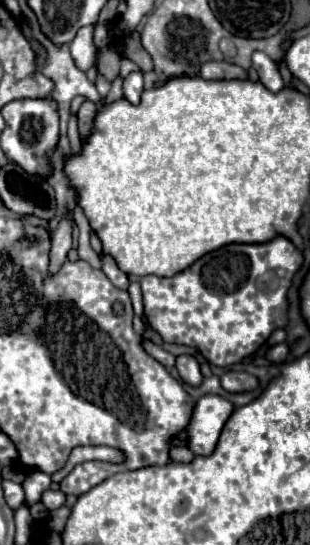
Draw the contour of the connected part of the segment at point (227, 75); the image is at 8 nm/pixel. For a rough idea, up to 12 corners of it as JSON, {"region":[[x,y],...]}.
{"region":[[208,61],[204,79],[244,79],[246,71],[228,61]]}

